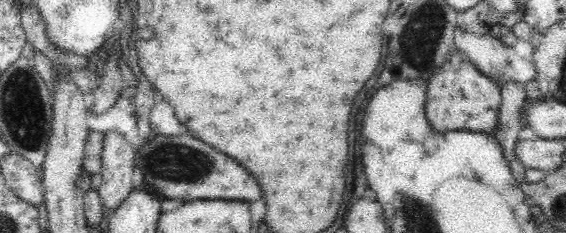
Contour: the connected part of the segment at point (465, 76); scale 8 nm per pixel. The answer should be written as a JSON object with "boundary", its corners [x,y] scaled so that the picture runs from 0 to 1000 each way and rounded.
{"boundary":[[[807,210],[758,339],[758,373],[753,382],[753,498],[772,575],[829,558],[871,579],[882,528],[883,442],[880,356],[862,339],[825,236]]]}

